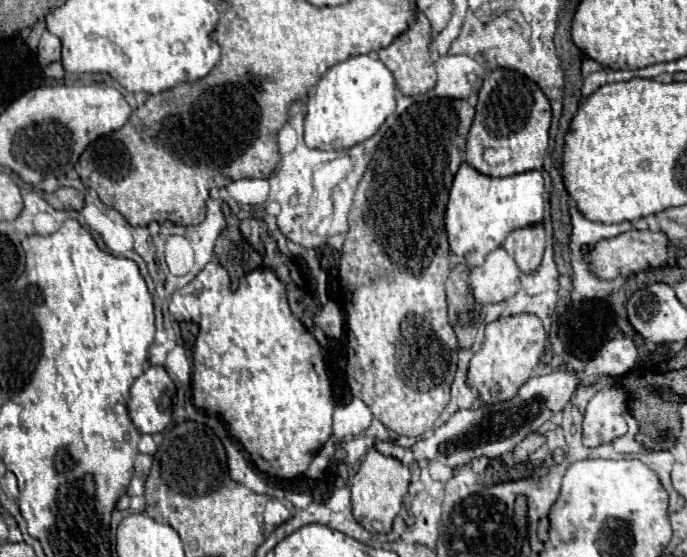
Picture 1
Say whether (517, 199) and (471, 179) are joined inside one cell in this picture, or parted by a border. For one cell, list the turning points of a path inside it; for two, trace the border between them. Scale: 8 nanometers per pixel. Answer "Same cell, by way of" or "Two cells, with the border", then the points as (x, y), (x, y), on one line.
Same cell, by way of (497, 209)

